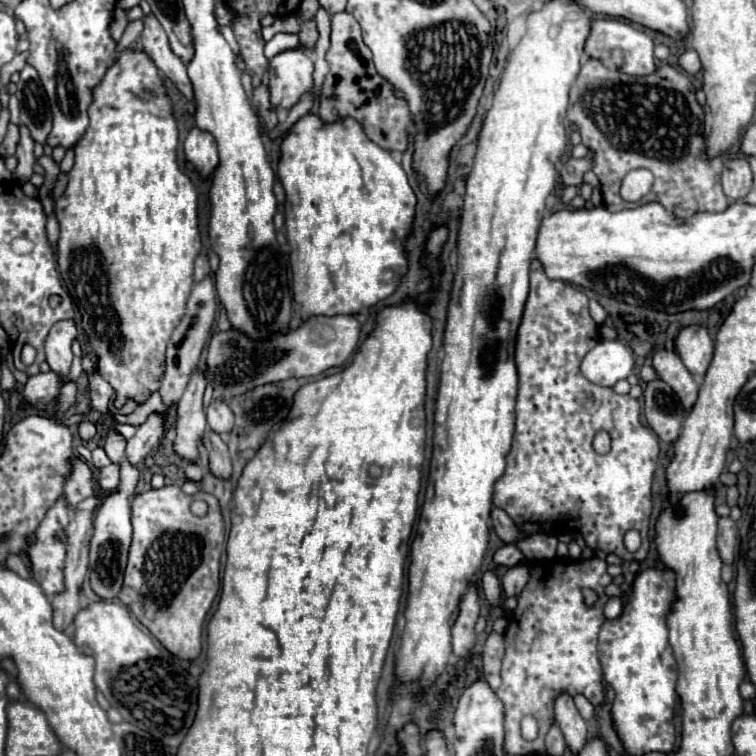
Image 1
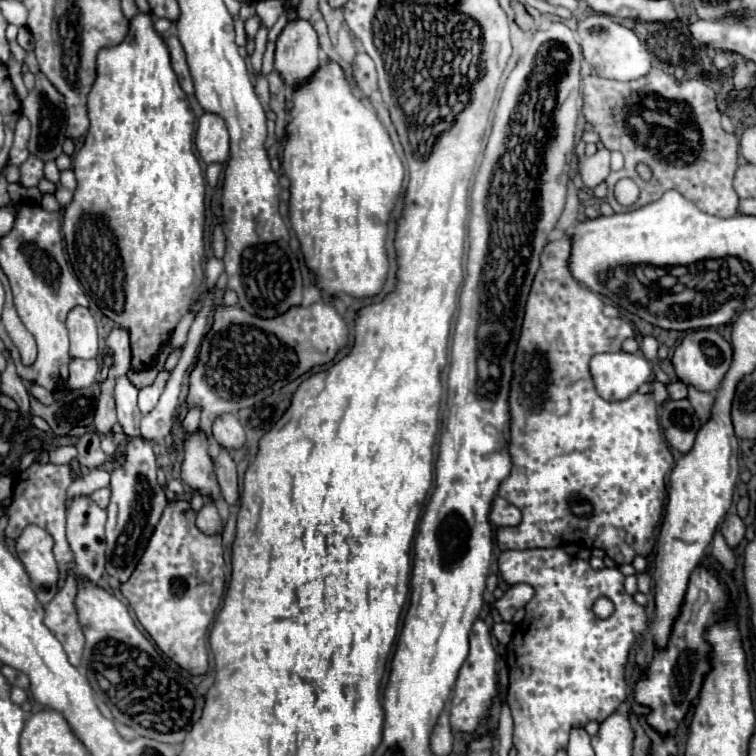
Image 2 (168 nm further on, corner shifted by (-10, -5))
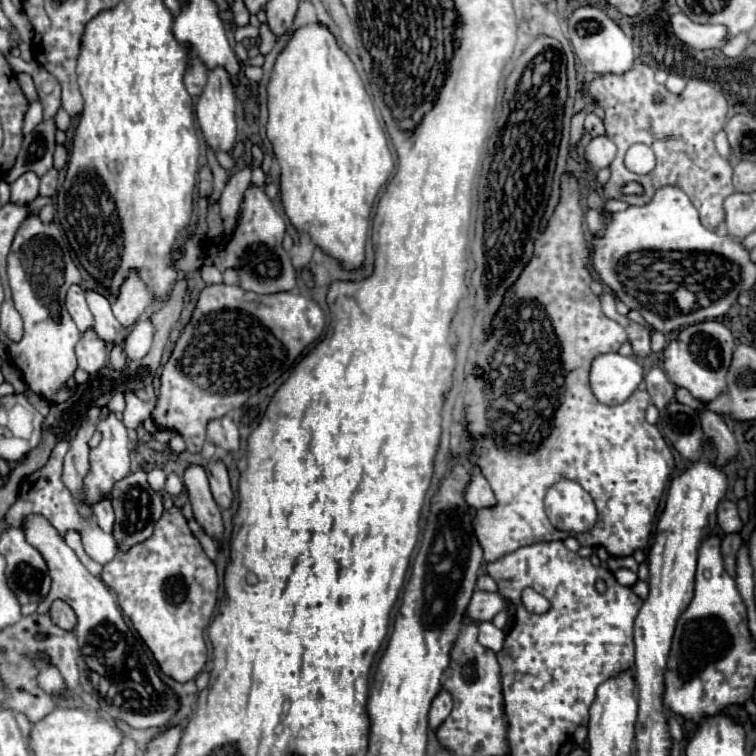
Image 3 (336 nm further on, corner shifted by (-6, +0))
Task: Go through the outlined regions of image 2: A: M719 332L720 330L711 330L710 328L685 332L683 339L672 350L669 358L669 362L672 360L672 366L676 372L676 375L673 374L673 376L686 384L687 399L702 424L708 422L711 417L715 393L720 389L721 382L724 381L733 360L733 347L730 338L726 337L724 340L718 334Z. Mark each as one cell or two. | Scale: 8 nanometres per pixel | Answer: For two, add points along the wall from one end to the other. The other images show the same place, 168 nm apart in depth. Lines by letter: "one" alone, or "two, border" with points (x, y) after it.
A: two, border (687, 386), (692, 385), (702, 391), (714, 393)

